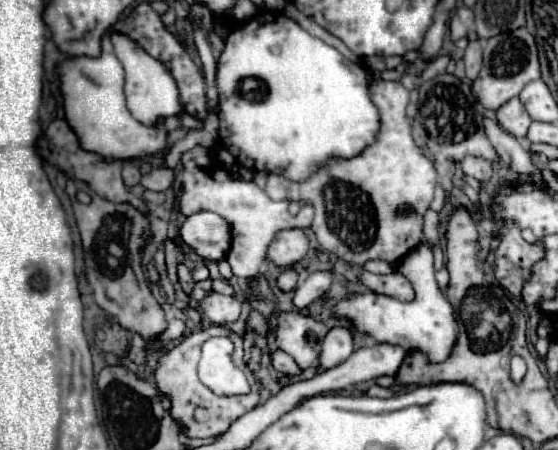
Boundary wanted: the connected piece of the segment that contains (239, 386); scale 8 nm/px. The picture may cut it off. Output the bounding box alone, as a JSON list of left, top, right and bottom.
[199,337,249,395]

